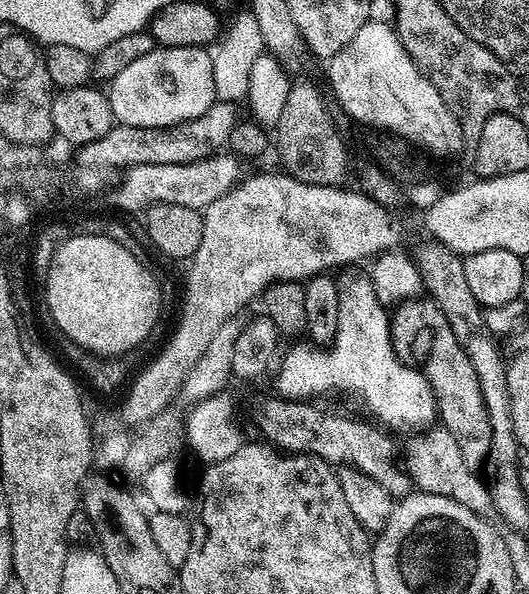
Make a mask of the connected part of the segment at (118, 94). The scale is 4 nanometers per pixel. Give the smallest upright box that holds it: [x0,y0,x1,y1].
[106,46,217,127]

